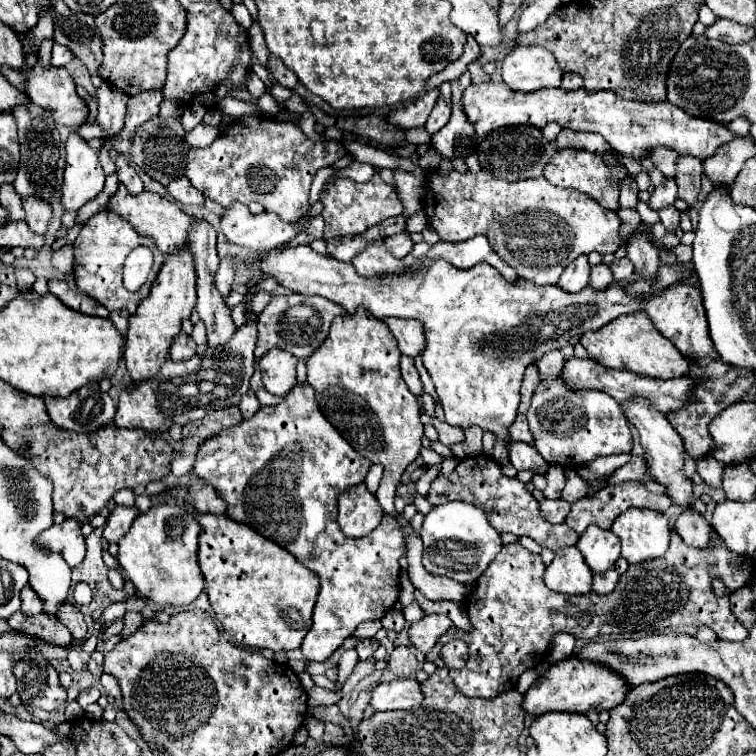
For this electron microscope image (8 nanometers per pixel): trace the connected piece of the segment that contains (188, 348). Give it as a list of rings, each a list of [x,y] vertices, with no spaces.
[[[180,331],[180,335],[176,335],[176,339],[172,339],[170,345],[170,359],[174,361],[186,361],[192,355],[196,355],[196,343],[192,341],[192,337],[184,331]]]

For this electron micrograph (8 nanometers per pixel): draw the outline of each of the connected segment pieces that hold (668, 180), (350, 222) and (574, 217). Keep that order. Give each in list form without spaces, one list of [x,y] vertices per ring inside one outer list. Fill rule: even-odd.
[[[664,177],[662,185],[658,185],[658,187],[654,189],[654,193],[650,195],[648,205],[658,211],[658,209],[662,209],[662,207],[672,205],[676,199],[678,199],[678,193],[676,193],[676,181],[674,181],[674,177]]]
[[[378,173],[368,183],[356,183],[352,179],[336,179],[328,183],[326,191],[322,193],[324,211],[322,217],[326,221],[324,239],[332,239],[338,235],[362,235],[366,229],[378,225],[388,217],[398,217],[402,209],[402,201],[396,195],[396,189],[380,179]]]
[[[482,169],[476,175],[452,171],[444,178],[433,171],[426,182],[430,183],[426,183],[424,213],[428,225],[442,241],[466,241],[474,235],[484,235],[492,249],[510,263],[520,277],[536,285],[554,285],[568,263],[578,255],[588,255],[592,251],[600,255],[614,253],[630,239],[620,237],[622,221],[616,211],[604,211],[588,195],[554,187],[544,177],[502,181]],[[460,217],[466,219],[464,233],[456,227]]]

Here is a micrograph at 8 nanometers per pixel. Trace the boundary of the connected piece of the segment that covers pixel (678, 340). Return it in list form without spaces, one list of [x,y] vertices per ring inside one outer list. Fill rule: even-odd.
[[[678,283],[678,285],[670,285],[664,291],[652,295],[644,307],[644,311],[650,315],[654,327],[672,343],[676,343],[678,351],[684,357],[694,357],[694,361],[690,361],[690,371],[688,375],[698,379],[698,387],[694,391],[696,403],[690,403],[688,407],[668,413],[670,423],[674,425],[674,429],[680,433],[680,437],[684,439],[684,447],[686,453],[692,459],[704,457],[708,455],[708,451],[712,449],[712,437],[708,433],[708,425],[710,421],[728,405],[736,403],[740,397],[744,397],[744,393],[748,391],[748,387],[754,383],[754,373],[752,371],[740,371],[738,367],[728,367],[728,363],[724,363],[720,359],[720,355],[716,355],[716,347],[708,335],[708,319],[704,315],[704,307],[702,307],[702,299],[700,299],[700,289],[694,285],[686,285],[686,283]]]

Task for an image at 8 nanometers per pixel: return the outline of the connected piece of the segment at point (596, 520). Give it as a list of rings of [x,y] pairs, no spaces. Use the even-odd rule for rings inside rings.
[[[626,481],[626,483],[620,483],[620,485],[608,485],[604,487],[602,491],[598,491],[592,499],[584,497],[584,499],[578,499],[576,503],[572,503],[572,511],[570,515],[566,517],[566,525],[570,525],[576,533],[582,533],[588,525],[598,525],[600,529],[610,529],[610,525],[614,523],[614,519],[624,513],[626,509],[630,507],[648,507],[648,509],[654,509],[654,511],[666,511],[670,507],[670,499],[668,495],[658,495],[658,493],[650,493],[644,485],[640,485],[638,481]]]

